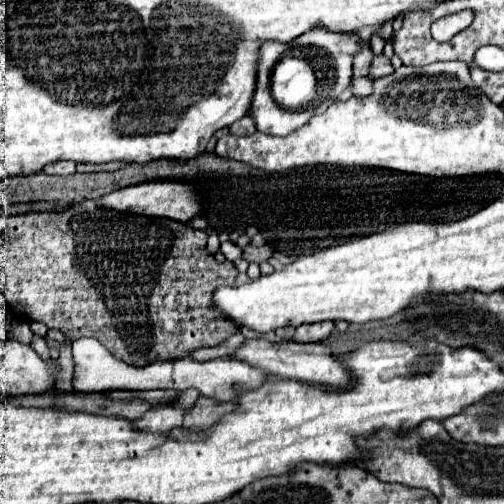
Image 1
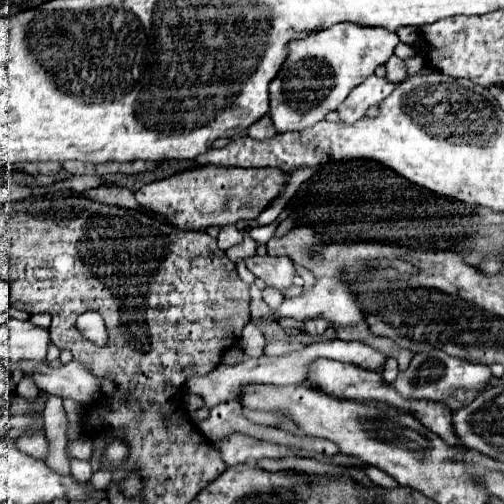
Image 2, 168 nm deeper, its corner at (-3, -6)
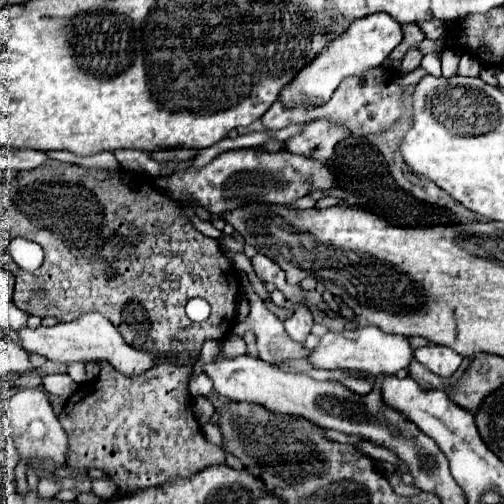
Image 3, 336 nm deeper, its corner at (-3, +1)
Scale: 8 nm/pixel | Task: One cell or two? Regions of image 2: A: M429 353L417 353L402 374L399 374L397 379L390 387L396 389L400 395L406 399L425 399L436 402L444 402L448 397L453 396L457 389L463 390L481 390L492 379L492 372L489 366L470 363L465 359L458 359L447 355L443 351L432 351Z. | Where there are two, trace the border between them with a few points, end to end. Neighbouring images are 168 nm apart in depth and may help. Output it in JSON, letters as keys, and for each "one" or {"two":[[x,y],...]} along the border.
{"A":"one"}

